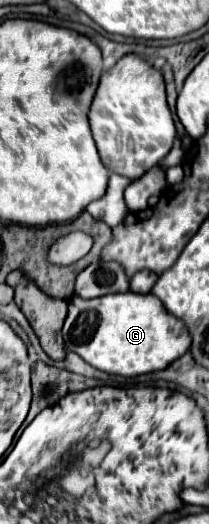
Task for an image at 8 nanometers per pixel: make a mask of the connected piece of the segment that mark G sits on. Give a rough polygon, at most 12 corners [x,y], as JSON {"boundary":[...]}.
{"boundary":[[151,293],[73,297],[63,341],[95,369],[137,377],[191,337]]}

